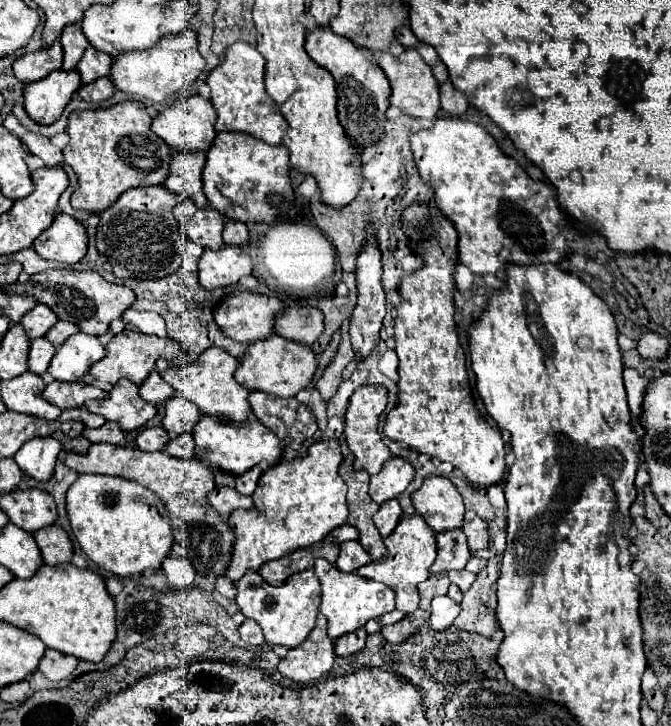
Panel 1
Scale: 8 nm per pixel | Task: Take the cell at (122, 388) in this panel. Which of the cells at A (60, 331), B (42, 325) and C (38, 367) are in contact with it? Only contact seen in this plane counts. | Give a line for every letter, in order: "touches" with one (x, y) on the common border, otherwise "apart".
A: apart
B: apart
C: apart

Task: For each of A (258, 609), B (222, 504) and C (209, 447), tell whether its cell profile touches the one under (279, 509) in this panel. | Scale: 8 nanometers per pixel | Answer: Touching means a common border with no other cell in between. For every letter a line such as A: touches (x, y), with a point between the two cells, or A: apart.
A: touches (246, 572)
B: touches (243, 508)
C: touches (258, 480)

